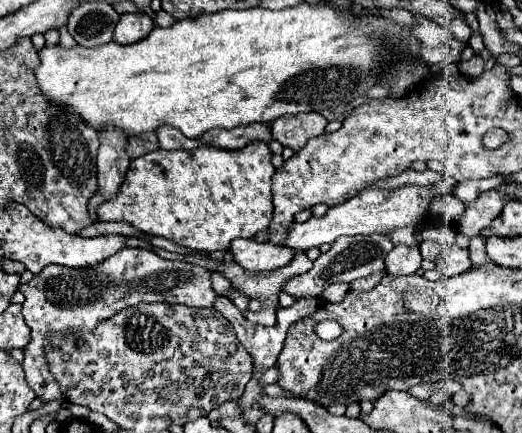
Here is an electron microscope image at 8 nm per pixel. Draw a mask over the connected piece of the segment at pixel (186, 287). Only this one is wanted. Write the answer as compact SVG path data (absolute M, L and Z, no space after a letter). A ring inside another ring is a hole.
M123 247L109 259L103 259L91 267L65 267L47 265L29 283L19 285L25 295L23 317L31 329L31 341L25 345L23 371L29 387L43 401L63 399L59 383L49 371L45 359L47 333L73 333L73 331L93 331L101 321L113 317L125 307L135 307L139 303L181 303L189 307L213 307L217 293L211 287L209 271L201 265L185 261L161 259L157 253L147 249Z

